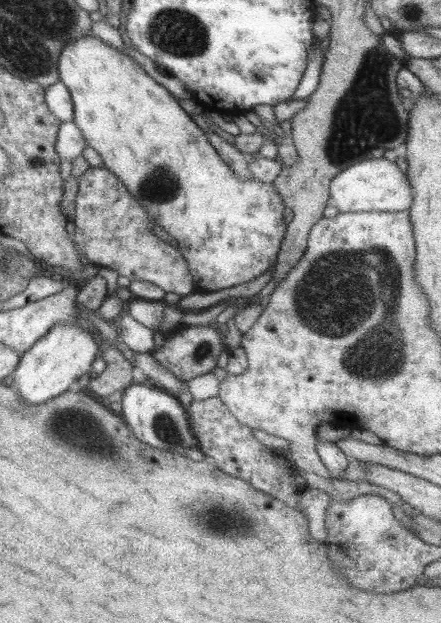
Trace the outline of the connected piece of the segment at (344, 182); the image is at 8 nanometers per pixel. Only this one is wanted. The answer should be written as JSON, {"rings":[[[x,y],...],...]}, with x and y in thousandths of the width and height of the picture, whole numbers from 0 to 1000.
{"rings":[[[873,250],[828,255],[766,278],[748,295],[748,313],[748,323],[776,342],[893,342],[927,337],[937,327],[937,305],[923,279],[912,278],[898,260],[875,255]]]}

